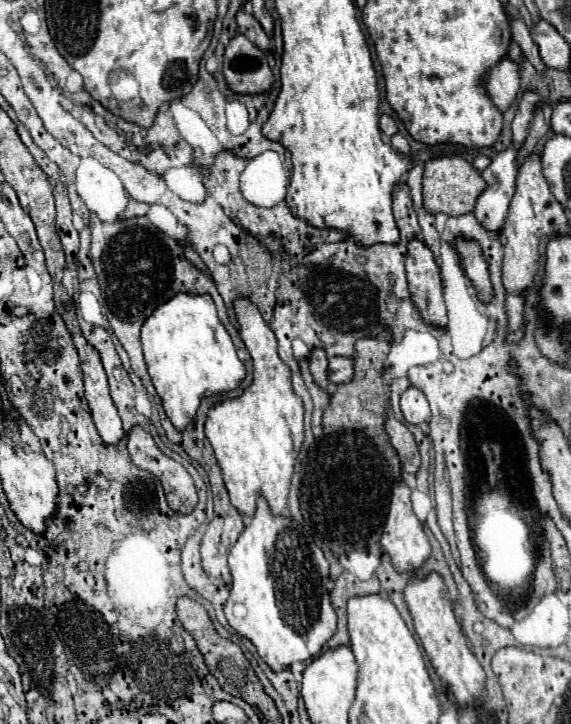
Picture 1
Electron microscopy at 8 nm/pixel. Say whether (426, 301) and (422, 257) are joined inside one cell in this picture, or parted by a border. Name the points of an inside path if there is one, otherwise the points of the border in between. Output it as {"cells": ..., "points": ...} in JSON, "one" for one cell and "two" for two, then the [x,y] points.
{"cells":"one","points":[[423,292],[431,274]]}

